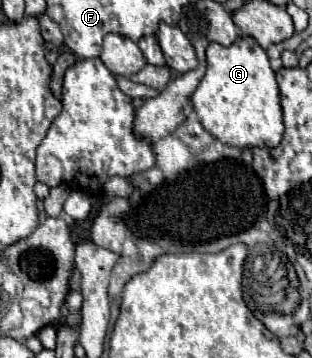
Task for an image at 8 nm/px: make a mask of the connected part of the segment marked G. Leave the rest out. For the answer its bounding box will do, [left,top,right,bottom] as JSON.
[191,38,285,148]

